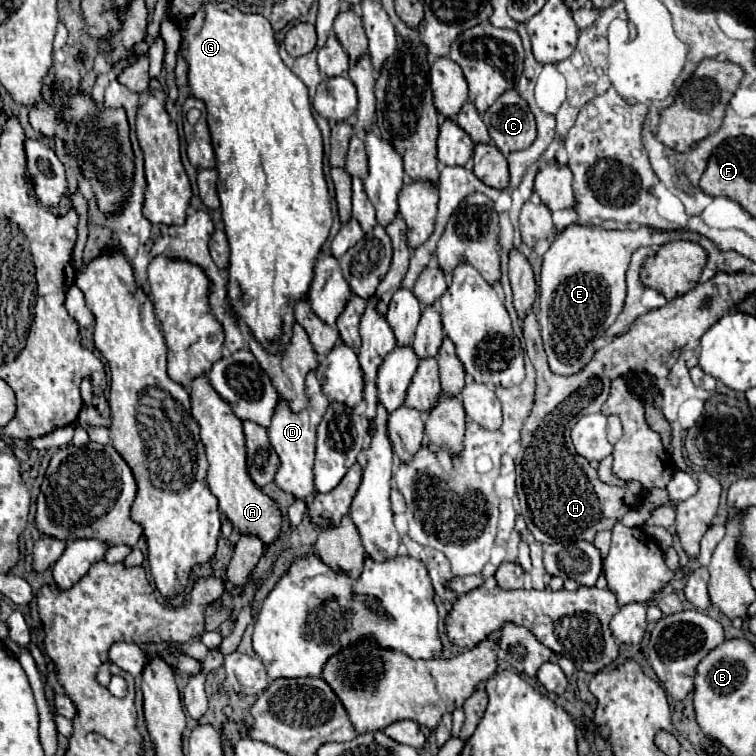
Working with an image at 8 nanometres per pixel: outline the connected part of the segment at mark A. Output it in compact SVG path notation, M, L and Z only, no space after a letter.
M208 374L192 380L192 416L200 426L200 438L208 458L208 486L220 502L220 514L228 516L242 534L256 534L266 546L274 544L280 534L282 516L276 504L250 480L246 470L246 442L242 434L242 420L234 416L230 404L212 388Z

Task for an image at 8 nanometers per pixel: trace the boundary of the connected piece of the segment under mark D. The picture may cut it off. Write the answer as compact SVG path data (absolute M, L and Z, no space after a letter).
M316 370L308 372L306 376L306 396L308 396L308 406L300 412L294 412L286 400L278 400L276 408L274 408L274 416L272 416L272 424L268 428L268 436L272 442L272 448L278 452L280 456L280 468L276 472L276 484L278 488L282 488L284 492L296 496L296 498L304 498L308 494L314 492L314 446L316 446L316 428L324 416L324 410L328 408L330 400L324 396L320 380L316 378Z

